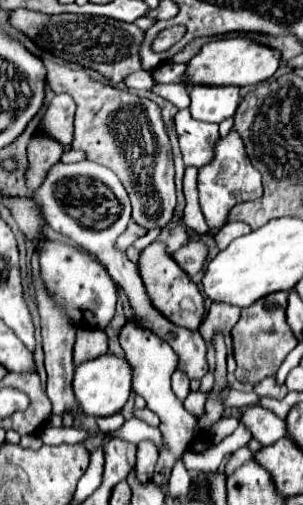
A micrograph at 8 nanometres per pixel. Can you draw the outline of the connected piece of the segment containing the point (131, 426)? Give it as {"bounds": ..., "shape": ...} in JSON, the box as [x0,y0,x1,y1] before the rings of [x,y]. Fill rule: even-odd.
{"bounds":[113,418,161,446],"shape":[[[131,418],[131,420],[127,420],[127,422],[123,424],[121,430],[113,432],[113,436],[119,436],[119,438],[129,440],[129,442],[133,442],[133,444],[139,444],[141,440],[151,438],[157,446],[161,446],[161,434],[159,434],[159,428],[153,428],[153,426],[145,424],[145,422],[139,420],[139,418]]]}

